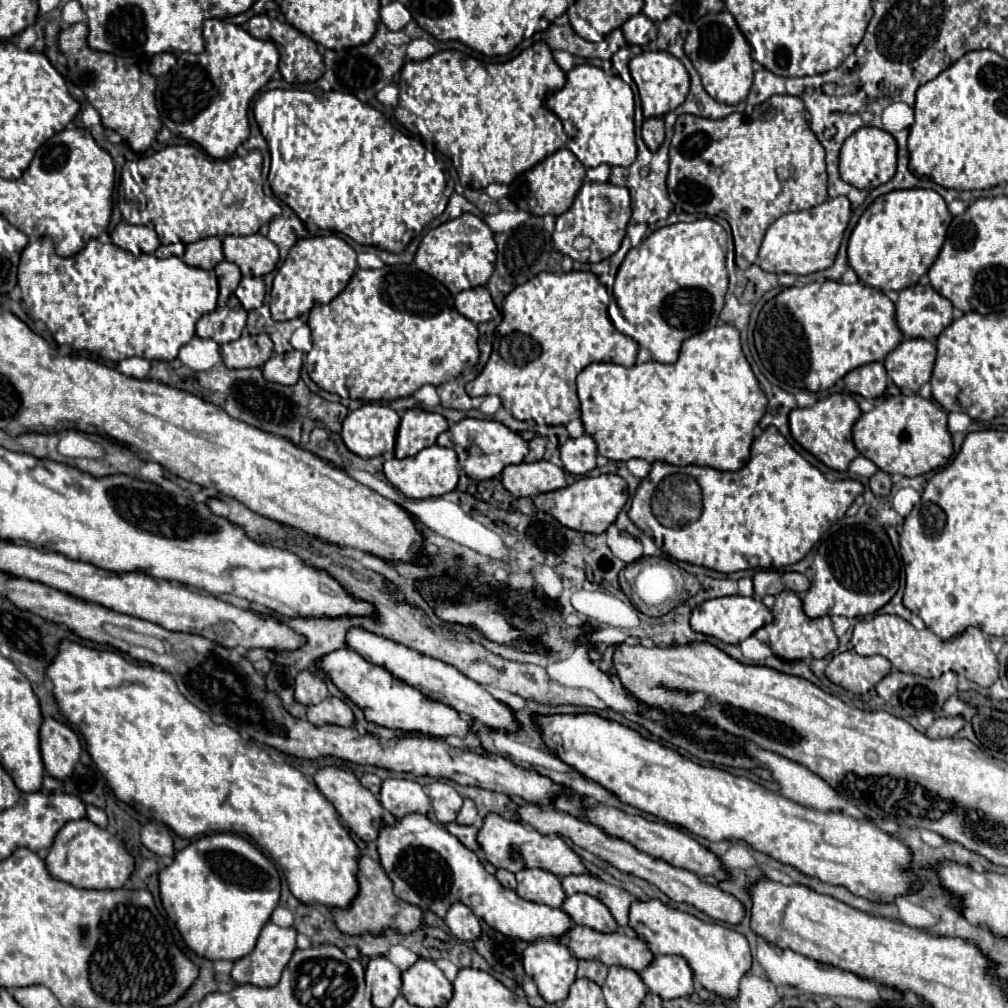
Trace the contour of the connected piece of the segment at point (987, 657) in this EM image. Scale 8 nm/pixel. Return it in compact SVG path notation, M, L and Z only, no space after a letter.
M874 615L872 619L864 619L864 621L856 623L854 635L852 635L850 641L852 641L852 647L858 655L884 655L902 673L914 673L914 675L922 675L925 678L935 678L940 675L942 677L943 673L943 675L948 675L948 671L955 671L960 676L978 683L980 687L990 687L998 679L998 659L990 649L989 639L978 627L968 627L958 637L941 641L927 627L921 630L914 629L908 621L904 621L898 615Z

